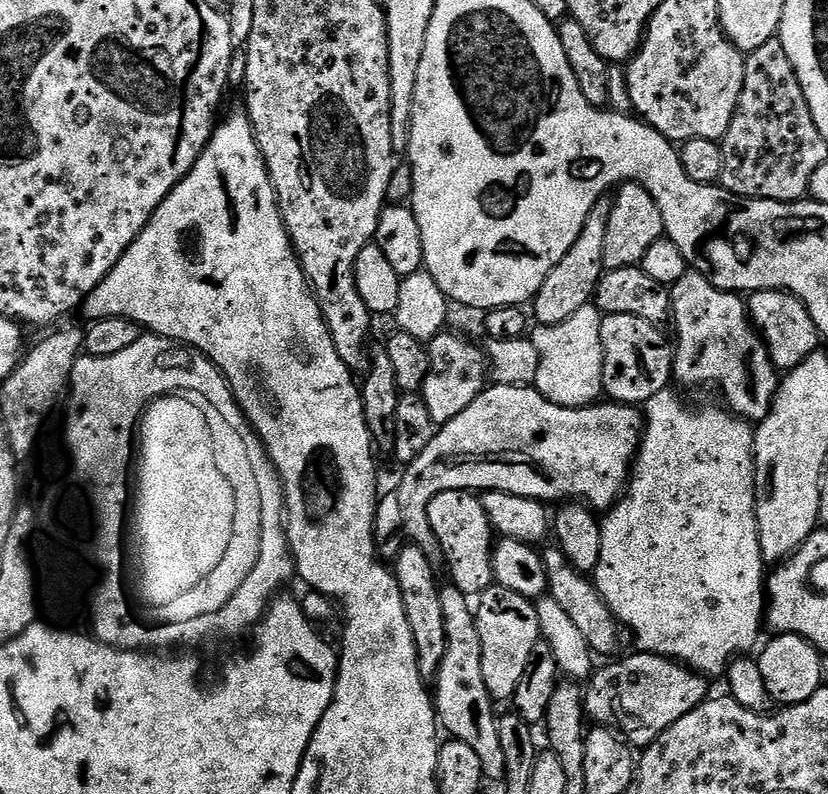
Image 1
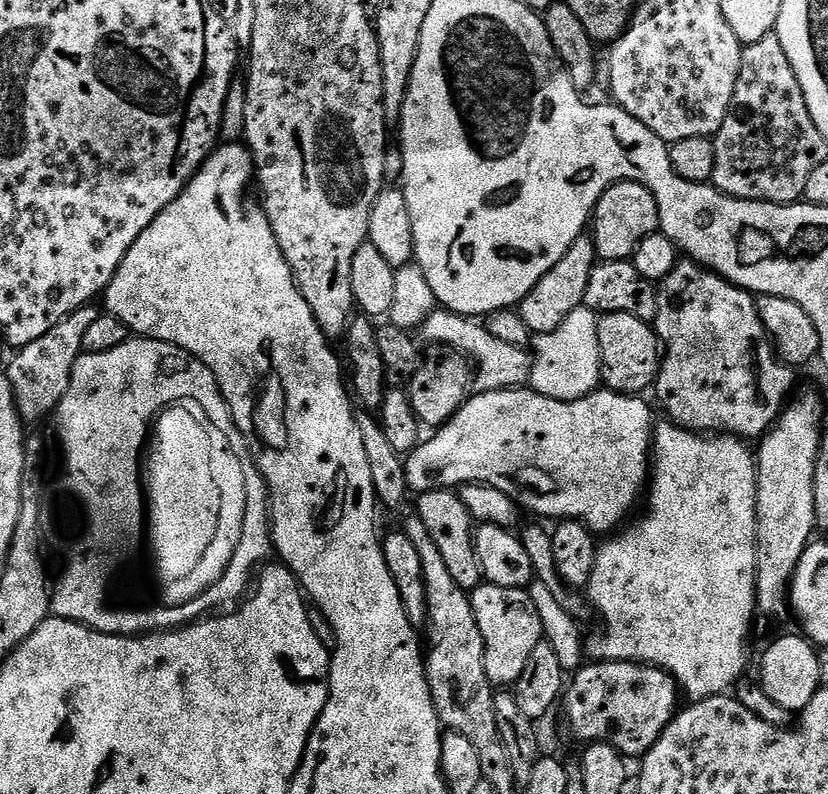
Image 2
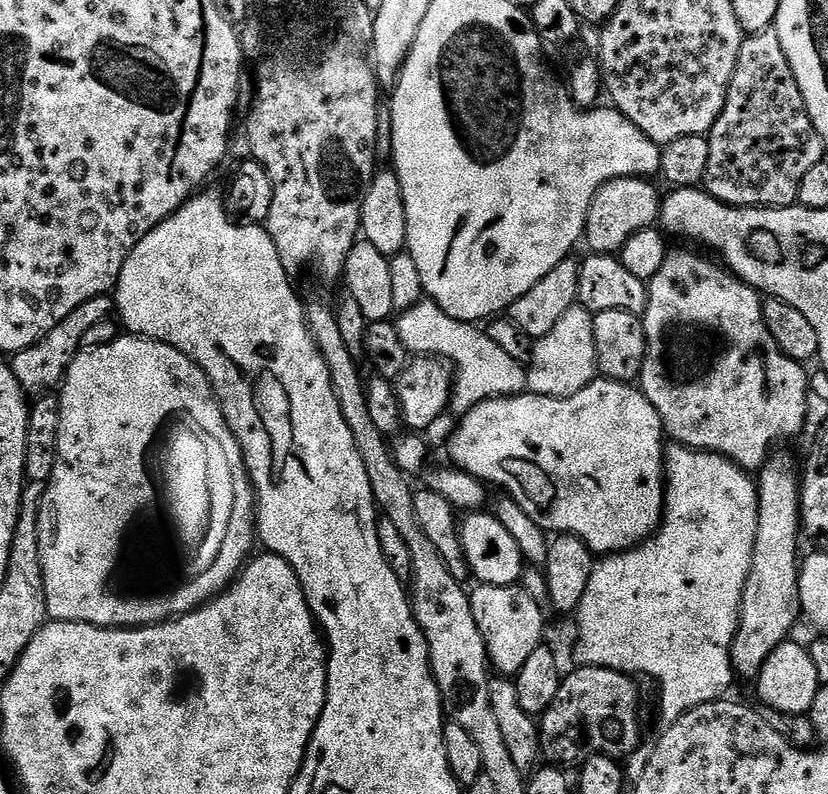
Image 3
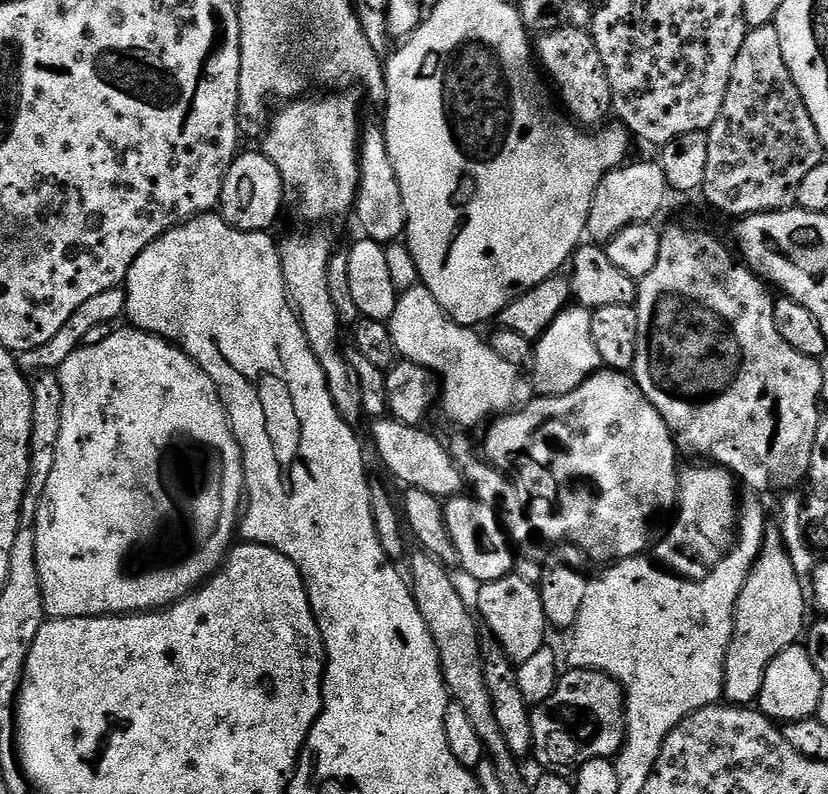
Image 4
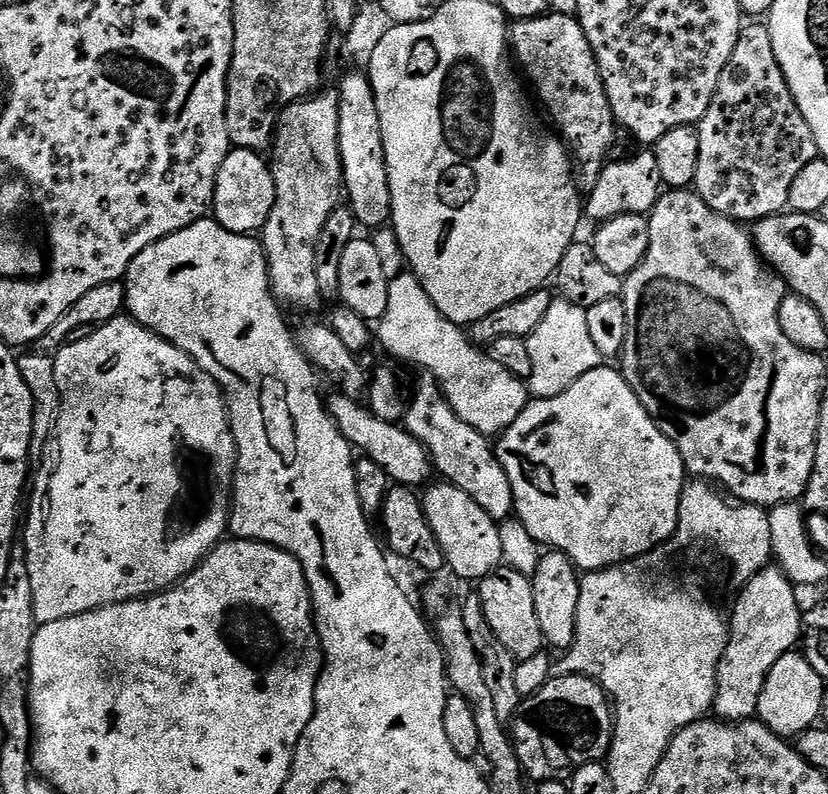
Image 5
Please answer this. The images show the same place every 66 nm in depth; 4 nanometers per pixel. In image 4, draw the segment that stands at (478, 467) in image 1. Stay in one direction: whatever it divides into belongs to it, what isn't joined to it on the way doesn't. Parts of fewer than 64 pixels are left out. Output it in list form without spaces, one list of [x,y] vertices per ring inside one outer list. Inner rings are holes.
[[[611,370],[595,372],[578,390],[574,390],[565,396],[540,396],[533,398],[523,405],[519,410],[513,410],[499,418],[493,419],[487,425],[488,433],[484,436],[482,443],[483,455],[495,466],[499,472],[504,472],[514,482],[518,494],[522,494],[522,502],[528,511],[528,517],[533,529],[540,532],[548,542],[563,542],[573,544],[584,551],[589,561],[604,560],[603,562],[615,562],[625,560],[631,556],[645,555],[659,541],[666,528],[664,516],[671,517],[676,506],[676,496],[680,493],[680,468],[676,464],[678,449],[672,441],[670,430],[666,422],[662,422],[662,414],[650,406],[650,402],[642,394],[642,390],[631,375]]]

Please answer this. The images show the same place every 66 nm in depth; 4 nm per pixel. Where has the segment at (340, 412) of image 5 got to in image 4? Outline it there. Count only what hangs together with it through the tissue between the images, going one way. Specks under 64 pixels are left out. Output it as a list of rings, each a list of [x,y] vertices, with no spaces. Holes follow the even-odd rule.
[[[376,418],[372,424],[372,444],[376,447],[376,456],[384,463],[384,468],[405,489],[417,488],[426,490],[426,494],[441,498],[459,496],[466,485],[448,453],[445,441],[431,436],[427,427],[414,424],[403,424],[391,418]]]

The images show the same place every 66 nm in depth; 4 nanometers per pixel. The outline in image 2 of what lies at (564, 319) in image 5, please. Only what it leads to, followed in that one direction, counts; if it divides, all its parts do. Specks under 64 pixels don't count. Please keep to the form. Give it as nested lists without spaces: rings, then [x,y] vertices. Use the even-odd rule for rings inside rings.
[[[413,262],[396,269],[394,278],[394,306],[390,313],[390,320],[397,328],[416,330],[424,320],[425,341],[433,340],[433,345],[456,348],[474,362],[474,384],[482,392],[501,392],[506,387],[505,381],[500,381],[500,356],[508,355],[508,360],[514,367],[520,368],[524,364],[525,349],[518,346],[506,347],[500,339],[494,338],[490,330],[484,328],[483,323],[475,319],[459,316],[457,312],[437,310],[434,290],[430,290],[430,282],[426,282],[426,274],[422,274],[419,264]],[[581,306],[558,326],[550,334],[536,336],[534,340],[534,349],[536,348],[536,357],[532,360],[532,381],[530,387],[532,391],[542,394],[546,398],[555,400],[581,400],[586,398],[591,392],[597,391],[601,387],[600,379],[600,342],[598,340],[598,326],[600,325],[600,316],[594,310]]]

